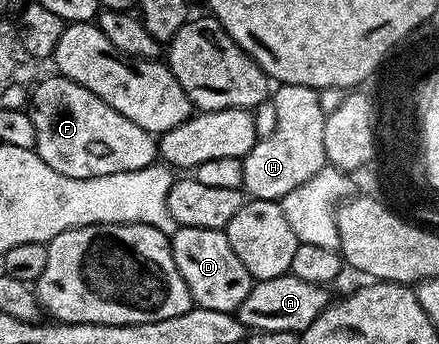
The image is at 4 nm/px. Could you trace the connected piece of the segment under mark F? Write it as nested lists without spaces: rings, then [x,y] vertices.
[[[53,77],[44,79],[35,90],[31,89],[28,94],[28,113],[32,124],[36,127],[34,150],[42,157],[44,164],[48,164],[48,168],[56,168],[56,172],[73,178],[95,178],[96,176],[112,176],[116,172],[136,172],[140,168],[155,165],[159,157],[155,135],[140,128],[140,124],[132,124],[128,116],[104,104],[100,96],[76,84],[71,78]]]

